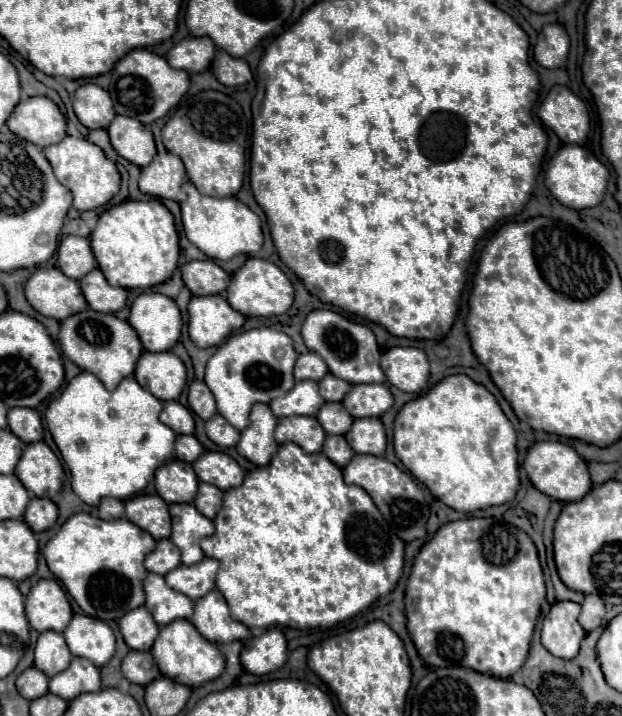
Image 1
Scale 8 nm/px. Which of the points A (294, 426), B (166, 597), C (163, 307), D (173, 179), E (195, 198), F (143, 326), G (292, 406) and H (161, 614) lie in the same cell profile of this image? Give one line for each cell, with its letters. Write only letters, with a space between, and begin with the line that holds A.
A
B H
C F
D
E
G

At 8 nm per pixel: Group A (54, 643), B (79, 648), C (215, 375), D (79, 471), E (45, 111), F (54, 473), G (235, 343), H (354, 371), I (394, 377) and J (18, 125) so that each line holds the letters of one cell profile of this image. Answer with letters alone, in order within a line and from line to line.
A
B
C G
D
E J
F
H
I

